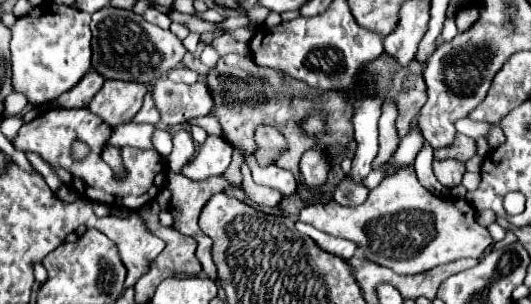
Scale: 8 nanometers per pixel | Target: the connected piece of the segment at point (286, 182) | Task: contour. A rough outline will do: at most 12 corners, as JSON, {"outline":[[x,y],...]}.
{"outline":[[251,153],[253,181],[277,189],[285,199],[297,185],[289,171],[279,167],[259,167]]}

